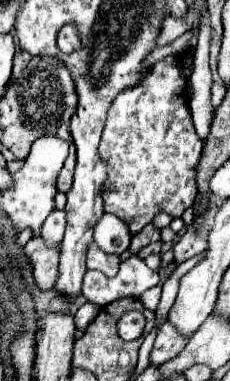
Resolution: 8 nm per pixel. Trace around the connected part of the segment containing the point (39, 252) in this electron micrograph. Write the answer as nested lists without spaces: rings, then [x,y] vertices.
[[[34,236],[26,246],[24,252],[30,256],[34,266],[34,278],[42,290],[54,286],[58,278],[58,260],[60,260],[60,246],[48,246],[42,236]]]

